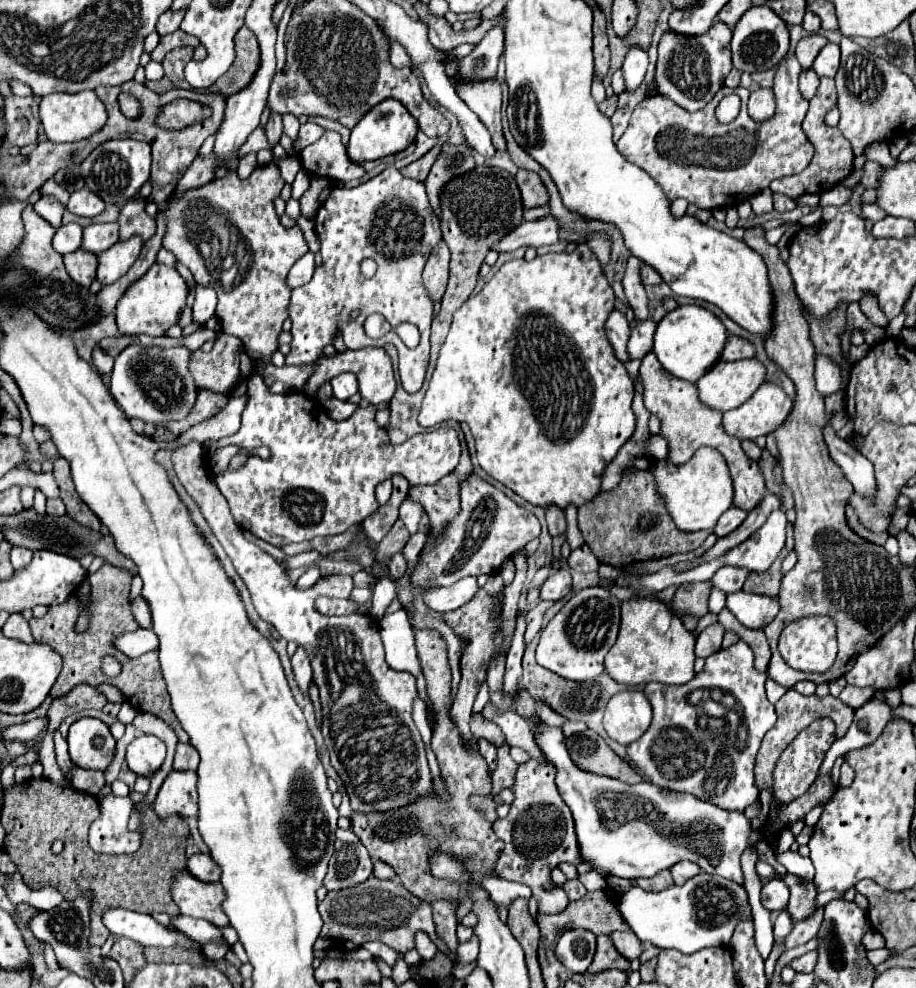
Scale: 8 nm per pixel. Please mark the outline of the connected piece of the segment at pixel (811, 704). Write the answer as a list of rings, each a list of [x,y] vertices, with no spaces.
[[[788,690],[778,702],[776,702],[776,714],[778,714],[778,722],[772,730],[768,730],[768,734],[764,736],[764,742],[760,746],[760,752],[758,752],[758,758],[756,758],[756,766],[754,766],[754,772],[756,772],[756,786],[758,790],[770,790],[772,792],[772,784],[774,784],[774,778],[772,778],[772,770],[776,768],[776,762],[782,754],[782,750],[788,748],[788,744],[792,744],[792,740],[796,738],[796,734],[800,734],[800,730],[804,730],[808,724],[812,724],[814,720],[818,718],[830,718],[834,724],[836,724],[836,738],[844,736],[848,726],[852,724],[855,710],[842,704],[838,698],[834,696],[826,696],[826,698],[818,698],[818,696],[802,696],[798,694],[796,690]]]

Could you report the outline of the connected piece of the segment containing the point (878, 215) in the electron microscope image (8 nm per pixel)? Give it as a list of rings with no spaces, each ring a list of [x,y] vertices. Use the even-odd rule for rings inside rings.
[[[867,203],[862,206],[862,216],[876,223],[887,214],[876,203]]]

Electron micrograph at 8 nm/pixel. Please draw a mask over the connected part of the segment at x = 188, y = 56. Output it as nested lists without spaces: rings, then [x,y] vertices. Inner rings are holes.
[[[180,47],[166,54],[164,58],[164,72],[174,82],[176,88],[191,89],[188,82],[184,80],[184,67],[192,59],[193,48]]]

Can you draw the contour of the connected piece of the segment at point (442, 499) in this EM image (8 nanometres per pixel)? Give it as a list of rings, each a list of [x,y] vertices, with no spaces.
[[[452,422],[452,428],[458,432],[462,442],[462,458],[454,472],[450,472],[446,478],[438,480],[436,484],[428,486],[416,486],[408,492],[408,496],[416,502],[420,502],[430,518],[430,530],[438,532],[448,520],[452,520],[460,512],[460,482],[472,474],[472,462],[470,454],[464,442],[464,434],[460,430],[458,422]]]

